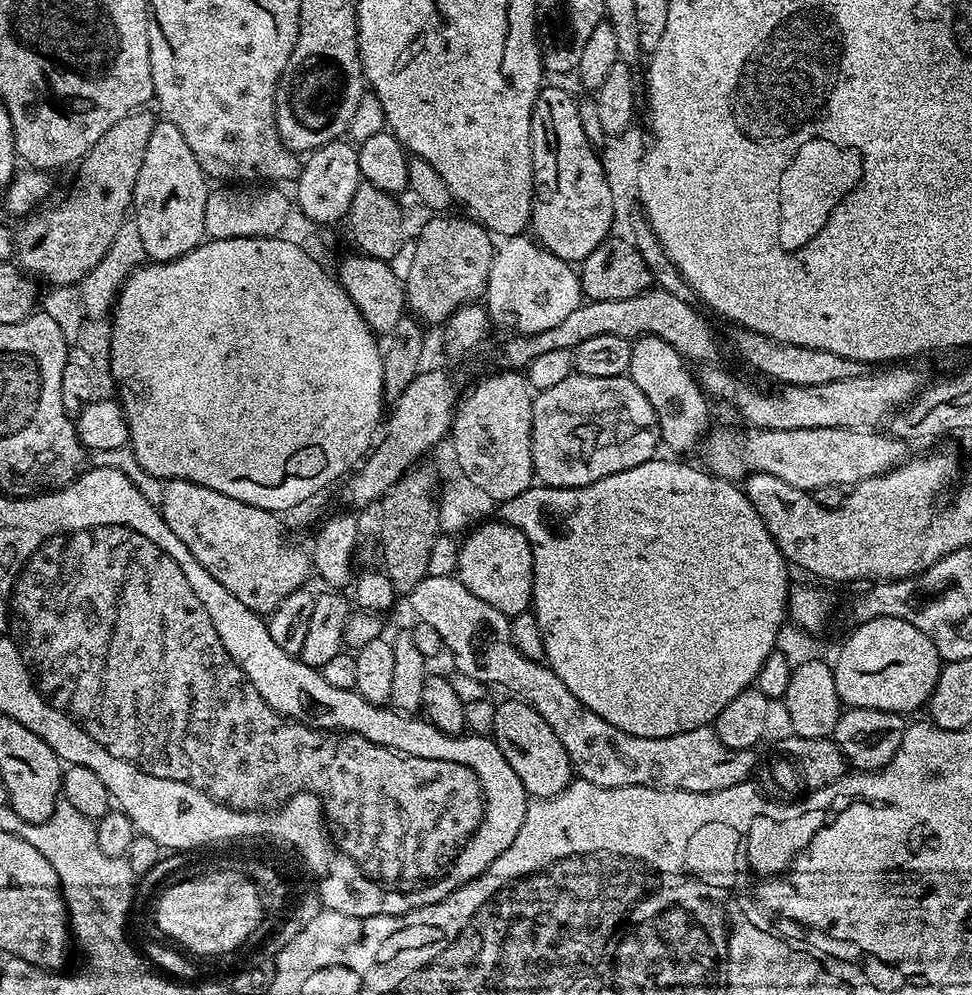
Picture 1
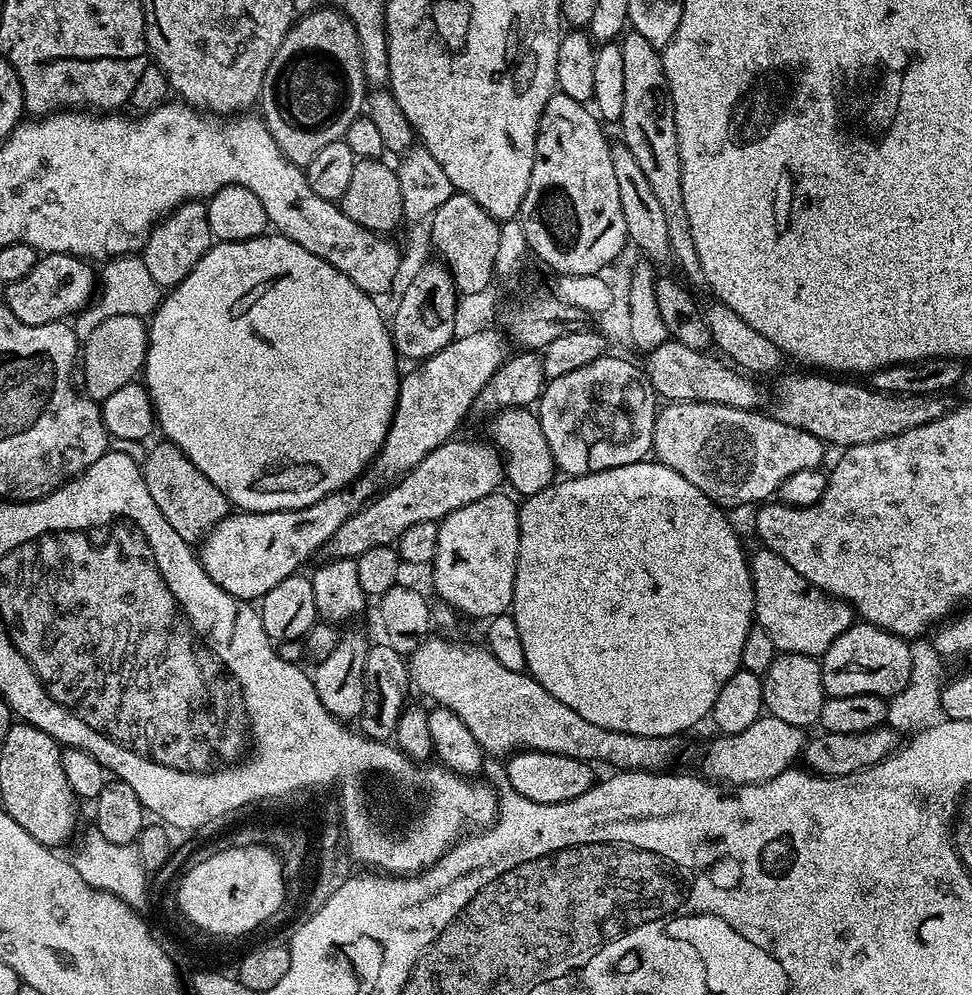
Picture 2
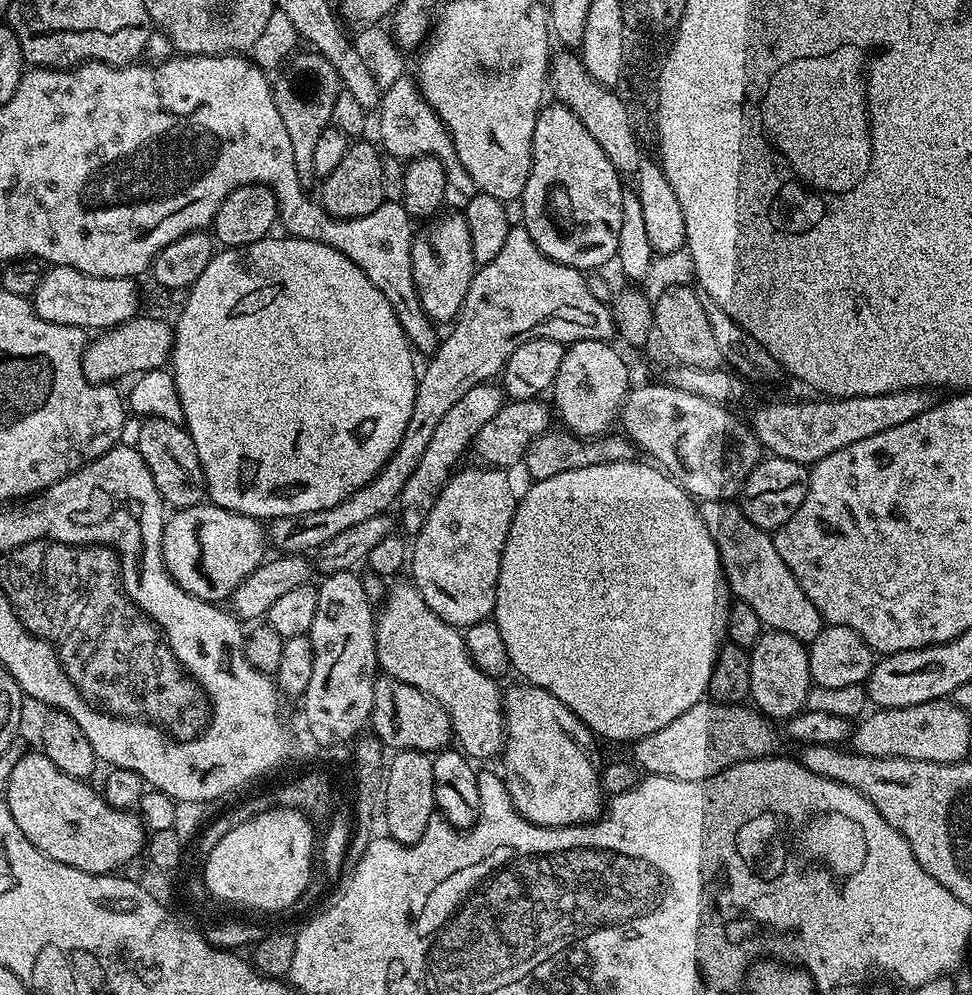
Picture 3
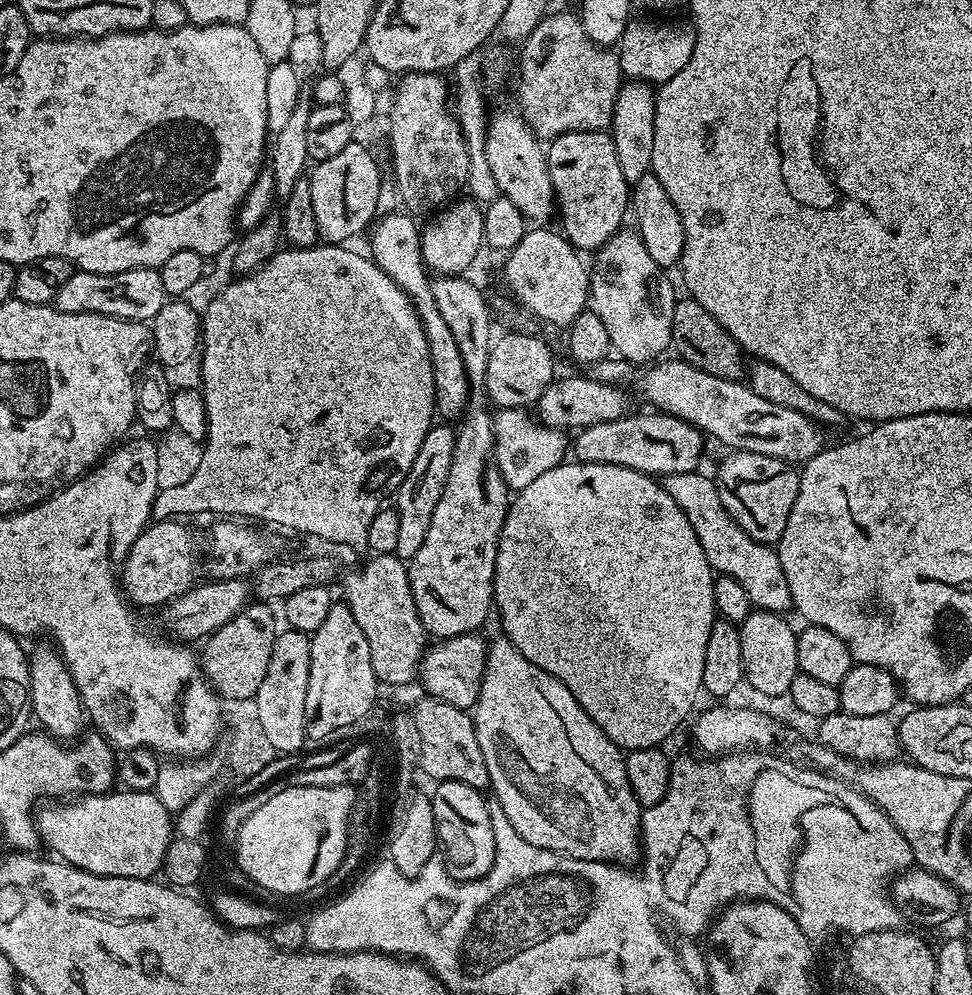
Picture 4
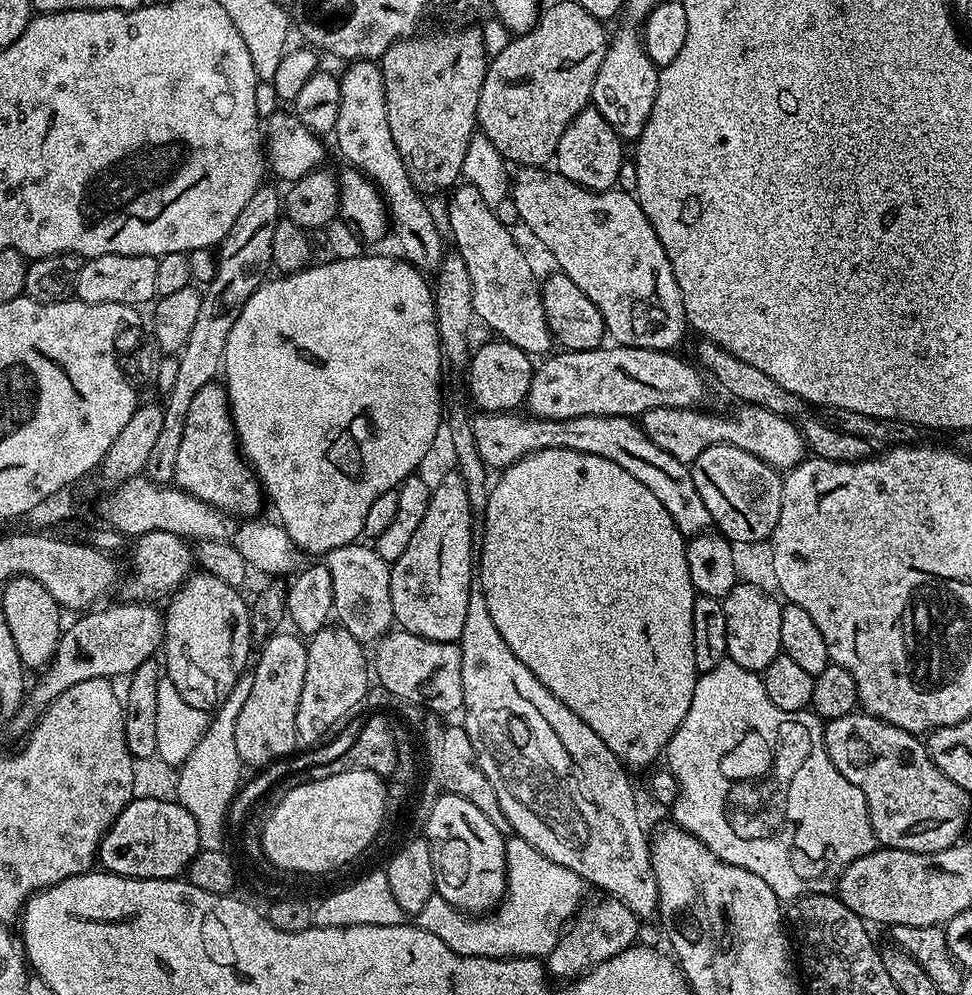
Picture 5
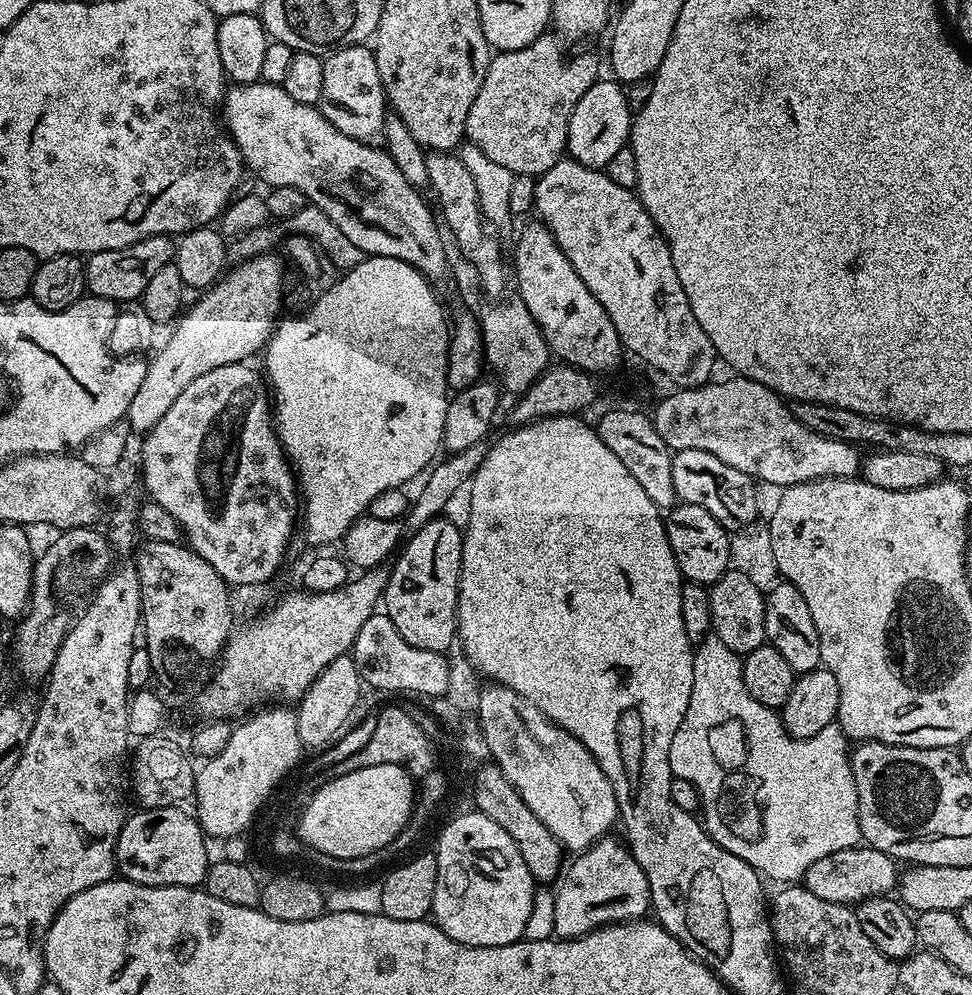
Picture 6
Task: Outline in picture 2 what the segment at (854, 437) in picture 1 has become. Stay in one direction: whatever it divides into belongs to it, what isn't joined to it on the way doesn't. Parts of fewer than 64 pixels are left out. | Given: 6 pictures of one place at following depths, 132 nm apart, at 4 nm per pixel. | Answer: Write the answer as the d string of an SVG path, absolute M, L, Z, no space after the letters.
M668 402L656 413L652 452L659 463L678 470L686 482L698 486L706 498L725 510L740 508L743 504L759 505L777 495L782 482L798 470L819 469L824 460L825 441L806 430L796 429L785 422L776 421L771 414L750 408L735 408L710 402Z

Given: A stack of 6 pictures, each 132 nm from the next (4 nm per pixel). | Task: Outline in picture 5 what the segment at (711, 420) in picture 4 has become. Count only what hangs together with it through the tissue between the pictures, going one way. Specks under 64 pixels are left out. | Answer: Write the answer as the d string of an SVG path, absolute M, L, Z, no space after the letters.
M601 346L594 350L569 352L560 350L549 355L545 364L532 373L530 390L526 401L529 413L543 420L582 418L583 416L630 416L643 417L655 408L695 408L704 396L704 380L696 373L697 365L687 364L675 351L659 352L649 348L626 348L623 346Z

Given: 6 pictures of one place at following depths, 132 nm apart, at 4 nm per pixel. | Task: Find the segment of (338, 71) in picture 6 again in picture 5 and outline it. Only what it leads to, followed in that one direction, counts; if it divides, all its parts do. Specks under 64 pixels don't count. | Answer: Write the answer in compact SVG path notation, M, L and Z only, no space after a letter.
M354 60L340 76L340 105L334 139L340 152L349 160L355 171L364 173L380 190L388 205L390 228L396 232L403 259L425 274L432 274L442 264L446 255L440 228L428 209L425 197L414 186L410 174L406 174L406 162L394 146L390 135L390 118L386 118L386 90L379 63L370 60Z

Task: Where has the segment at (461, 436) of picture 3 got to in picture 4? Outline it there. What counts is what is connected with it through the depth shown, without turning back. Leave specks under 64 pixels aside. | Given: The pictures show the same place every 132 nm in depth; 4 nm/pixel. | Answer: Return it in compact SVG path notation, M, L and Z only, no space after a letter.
M444 422L433 423L426 438L422 438L422 446L418 446L418 454L414 458L410 470L404 475L404 481L394 493L394 507L398 514L398 542L395 555L405 562L411 561L412 556L418 554L418 546L422 546L422 542L426 540L426 530L430 530L430 518L434 518L434 506L438 506L438 498L442 498L442 490L446 486L446 478L450 474L456 433L451 427L448 429L446 425L440 423Z

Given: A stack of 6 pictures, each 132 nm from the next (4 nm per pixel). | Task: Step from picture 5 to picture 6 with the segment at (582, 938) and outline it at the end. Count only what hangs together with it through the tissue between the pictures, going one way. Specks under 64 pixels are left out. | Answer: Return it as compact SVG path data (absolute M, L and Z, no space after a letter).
M609 834L596 840L585 852L579 853L572 865L563 869L554 888L554 926L553 933L561 940L573 940L576 936L584 936L595 928L603 928L606 924L623 924L625 920L639 920L649 915L652 899L650 898L650 882L646 882L646 874L642 866L632 856L623 839Z

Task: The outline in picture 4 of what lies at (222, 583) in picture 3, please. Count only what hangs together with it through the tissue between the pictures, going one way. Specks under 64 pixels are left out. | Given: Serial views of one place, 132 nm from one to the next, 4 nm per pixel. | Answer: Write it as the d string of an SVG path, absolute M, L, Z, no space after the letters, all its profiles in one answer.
M176 518L149 523L130 546L122 561L122 591L133 605L145 604L148 608L154 607L155 604L167 605L169 600L180 596L197 583L198 577L192 569L192 532L184 524L187 523Z

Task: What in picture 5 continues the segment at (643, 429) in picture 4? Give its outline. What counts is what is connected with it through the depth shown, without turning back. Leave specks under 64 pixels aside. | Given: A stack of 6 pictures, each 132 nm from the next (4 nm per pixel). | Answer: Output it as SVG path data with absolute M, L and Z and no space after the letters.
M744 404L737 407L733 416L719 416L716 412L703 412L703 407L695 408L655 408L644 413L642 427L645 434L654 442L654 446L662 446L666 454L674 454L674 458L691 462L715 444L738 446L754 458L762 458L769 466L777 470L787 470L801 464L806 458L804 435L789 417L779 416L770 410L760 409L756 405Z

